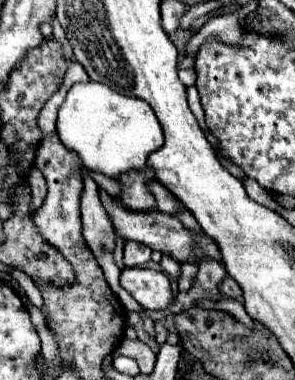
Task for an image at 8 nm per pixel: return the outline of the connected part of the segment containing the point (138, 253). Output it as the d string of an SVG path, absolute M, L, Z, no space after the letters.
M125 240L125 266L145 266L151 260L151 250L141 244L141 242L133 242L133 240Z

